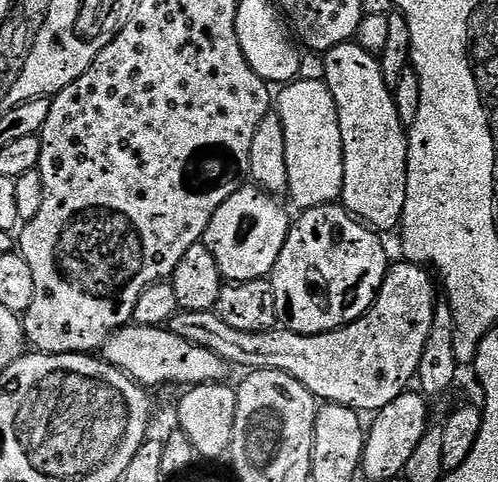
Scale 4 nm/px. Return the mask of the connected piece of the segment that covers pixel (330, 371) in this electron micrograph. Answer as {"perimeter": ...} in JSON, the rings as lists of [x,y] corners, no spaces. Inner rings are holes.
{"perimeter":[[[406,259],[400,262],[400,265],[392,264],[388,268],[387,277],[375,296],[371,310],[342,329],[334,329],[321,335],[301,335],[282,327],[256,333],[237,331],[237,327],[229,327],[229,323],[225,323],[225,319],[221,319],[214,311],[180,311],[170,321],[169,328],[181,339],[197,347],[205,347],[205,351],[213,351],[213,355],[226,361],[228,366],[240,365],[243,371],[285,371],[285,375],[293,375],[293,379],[297,379],[297,383],[304,385],[320,402],[343,405],[363,415],[374,415],[381,407],[393,403],[393,399],[408,392],[410,385],[407,384],[416,380],[419,371],[421,351],[425,351],[425,339],[429,339],[429,331],[433,331],[437,294],[435,285],[431,282],[432,274],[422,264]]]}

